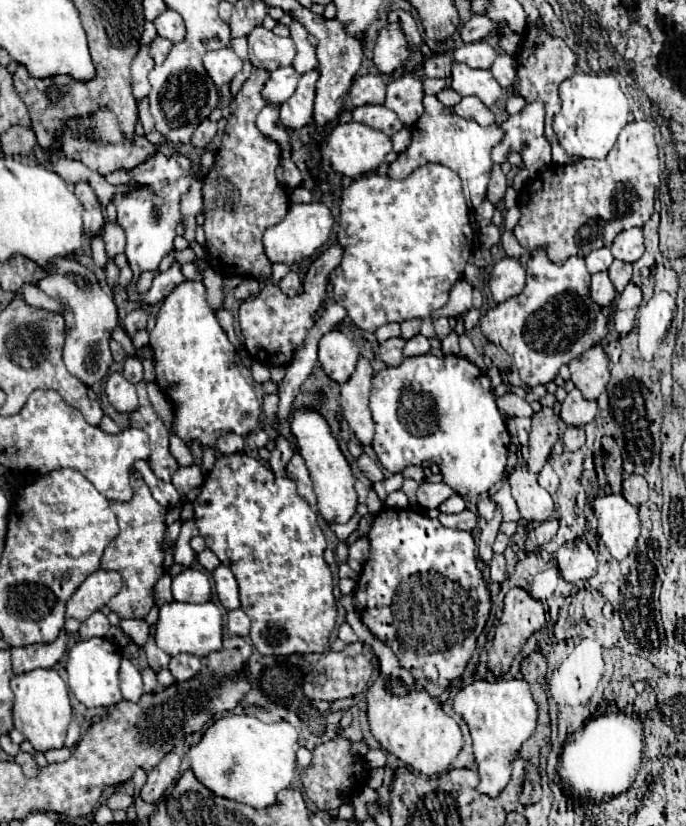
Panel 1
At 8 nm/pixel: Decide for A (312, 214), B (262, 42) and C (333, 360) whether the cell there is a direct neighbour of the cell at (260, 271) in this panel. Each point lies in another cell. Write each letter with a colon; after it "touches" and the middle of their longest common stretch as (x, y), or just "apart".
A: touches (264, 233)
B: touches (261, 67)
C: apart

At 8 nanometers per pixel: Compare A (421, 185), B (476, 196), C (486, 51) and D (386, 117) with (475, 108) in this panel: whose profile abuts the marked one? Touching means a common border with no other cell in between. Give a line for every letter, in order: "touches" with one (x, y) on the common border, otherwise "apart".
A: apart
B: touches (471, 119)
C: apart
D: apart

